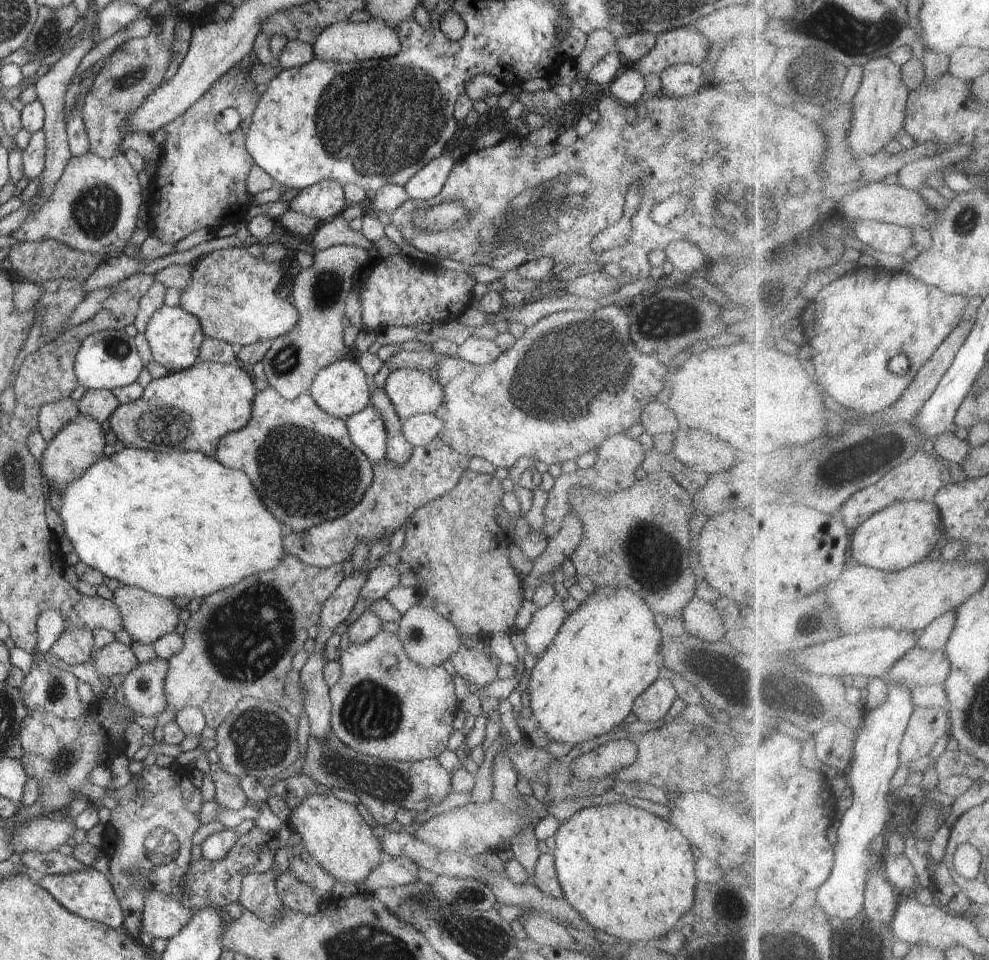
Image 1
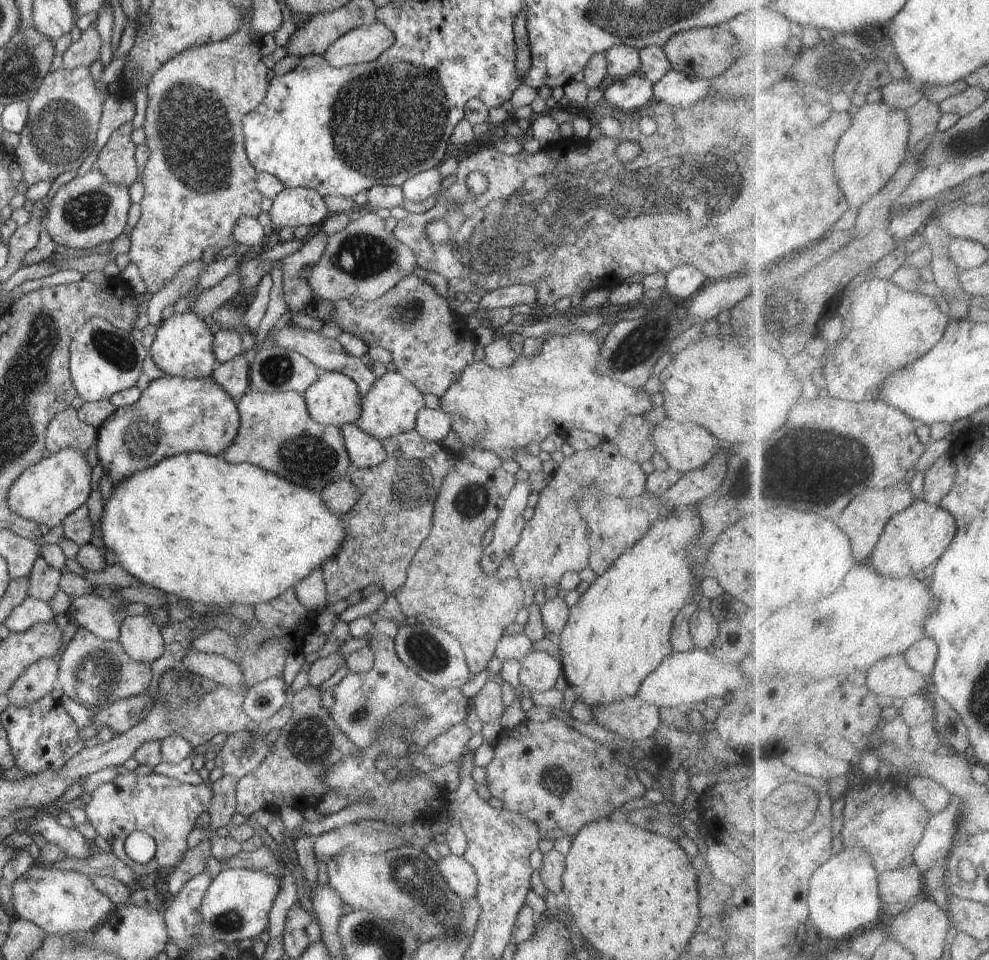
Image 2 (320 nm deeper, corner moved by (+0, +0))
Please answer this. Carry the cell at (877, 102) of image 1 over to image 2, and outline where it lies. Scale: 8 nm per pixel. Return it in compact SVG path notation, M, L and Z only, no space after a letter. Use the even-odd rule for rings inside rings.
M882 100L865 104L855 116L855 123L840 144L837 173L843 193L859 211L879 195L898 174L910 156L912 129L907 110L898 109Z

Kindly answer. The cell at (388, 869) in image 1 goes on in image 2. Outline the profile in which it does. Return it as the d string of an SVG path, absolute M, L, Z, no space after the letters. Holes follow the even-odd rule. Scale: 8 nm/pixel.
M451 853L437 861L437 867L443 874L448 886L462 898L470 901L477 896L477 876L468 861Z

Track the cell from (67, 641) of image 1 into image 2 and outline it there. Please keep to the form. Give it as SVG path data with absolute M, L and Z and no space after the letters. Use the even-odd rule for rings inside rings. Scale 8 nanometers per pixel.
M40 659L27 668L7 692L12 707L25 707L50 695L56 687L59 662L54 659Z

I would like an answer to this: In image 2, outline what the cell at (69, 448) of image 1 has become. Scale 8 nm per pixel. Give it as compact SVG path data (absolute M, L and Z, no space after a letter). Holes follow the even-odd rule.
M62 449L57 453L43 458L35 465L29 466L13 480L8 489L8 508L22 518L46 524L52 529L77 508L88 500L92 488L90 487L90 473L86 455L74 449Z

